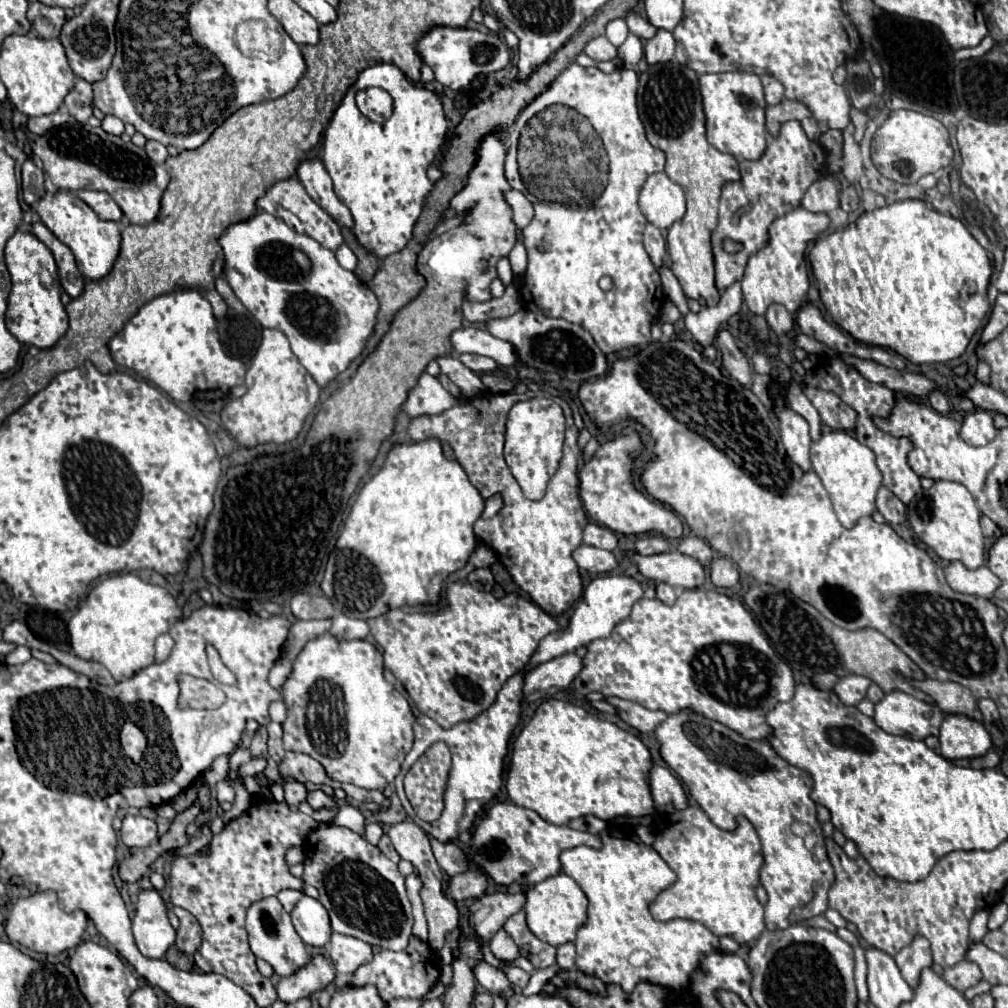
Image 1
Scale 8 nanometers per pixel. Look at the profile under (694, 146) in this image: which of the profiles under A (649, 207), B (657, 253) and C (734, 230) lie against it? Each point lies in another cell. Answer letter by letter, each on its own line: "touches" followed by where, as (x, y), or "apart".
A: touches (684, 197)
B: touches (665, 245)
C: touches (717, 223)

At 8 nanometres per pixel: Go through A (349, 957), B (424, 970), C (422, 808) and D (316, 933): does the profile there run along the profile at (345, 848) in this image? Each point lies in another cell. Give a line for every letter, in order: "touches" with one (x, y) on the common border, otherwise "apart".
A: touches (355, 937)
B: touches (396, 951)
C: apart
D: touches (324, 907)

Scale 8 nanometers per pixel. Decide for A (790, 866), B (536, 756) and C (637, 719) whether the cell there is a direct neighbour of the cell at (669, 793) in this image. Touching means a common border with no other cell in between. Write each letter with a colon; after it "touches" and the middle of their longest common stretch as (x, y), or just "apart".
A: touches (677, 778)
B: touches (649, 787)
C: apart

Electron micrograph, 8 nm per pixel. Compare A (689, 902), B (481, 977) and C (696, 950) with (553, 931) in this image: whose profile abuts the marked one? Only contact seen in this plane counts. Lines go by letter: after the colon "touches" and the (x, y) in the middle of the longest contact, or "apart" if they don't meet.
A: apart
B: apart
C: touches (584, 895)

